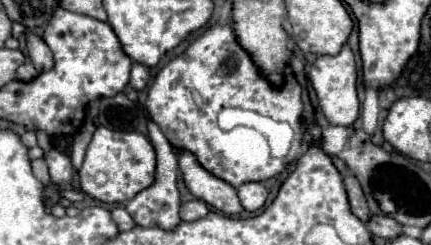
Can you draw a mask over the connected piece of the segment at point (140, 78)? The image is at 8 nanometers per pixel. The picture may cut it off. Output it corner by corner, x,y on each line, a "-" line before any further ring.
133,62
129,84
131,84
135,90
143,90
143,88
147,86
147,82
149,82
149,66
143,66
143,64

